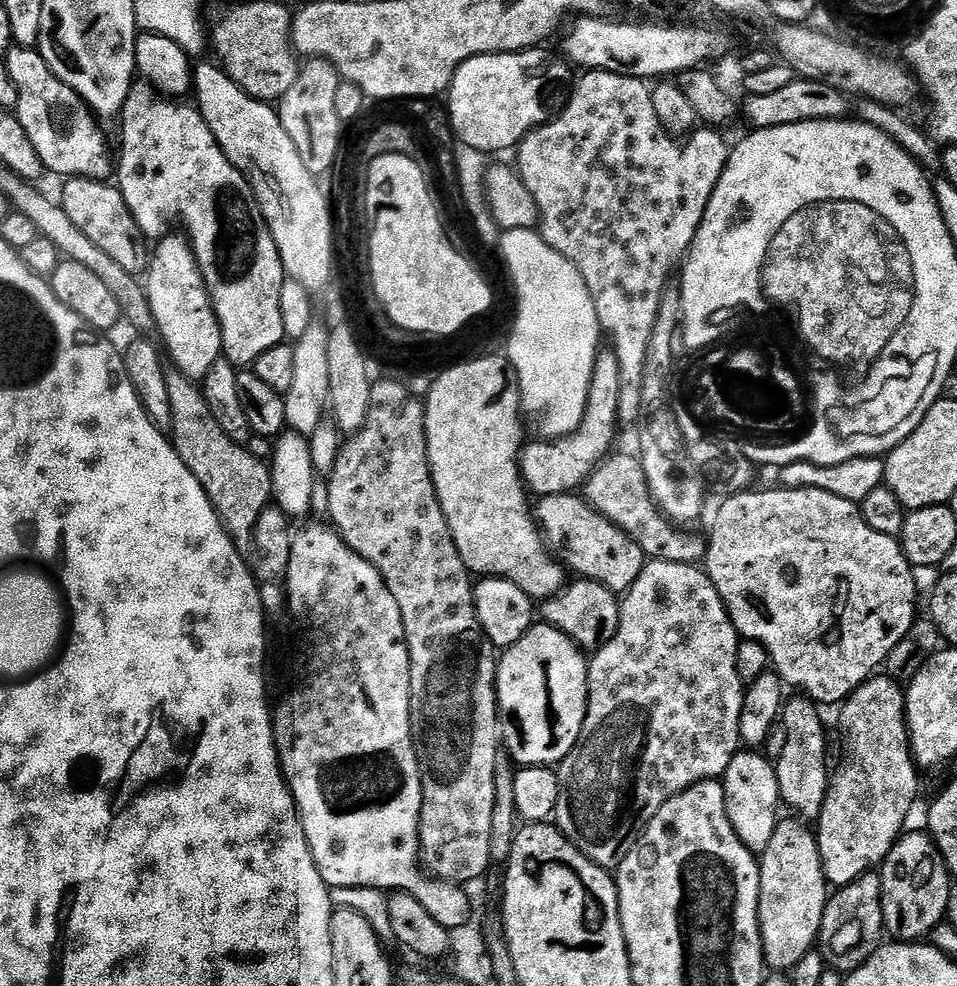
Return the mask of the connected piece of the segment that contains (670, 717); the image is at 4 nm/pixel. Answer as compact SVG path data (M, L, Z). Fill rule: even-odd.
M649 559L640 572L640 577L634 581L623 597L622 607L619 609L619 628L606 648L616 652L616 656L604 656L600 660L600 689L598 685L591 685L588 700L588 716L582 743L586 746L600 744L616 748L616 764L612 764L612 776L632 776L636 780L636 796L632 796L632 804L628 808L652 808L652 800L667 800L670 789L664 785L664 772L660 764L673 768L678 774L678 784L687 784L689 788L702 780L714 780L723 777L730 766L731 760L741 751L740 722L743 718L744 695L746 680L740 677L740 644L742 637L736 630L736 623L728 613L724 599L718 594L714 582L703 567L693 564L679 564L674 561Z

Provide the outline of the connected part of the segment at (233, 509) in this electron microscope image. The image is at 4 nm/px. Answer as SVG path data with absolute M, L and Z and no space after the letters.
M175 366L166 372L169 404L172 408L171 435L176 453L186 462L188 469L200 479L201 486L220 513L225 528L233 537L251 537L259 516L273 499L272 473L269 465L251 456L243 444L235 444L226 436L208 407L197 381L186 376Z

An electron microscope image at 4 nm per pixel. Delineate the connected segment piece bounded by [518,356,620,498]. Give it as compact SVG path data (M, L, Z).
M599 357L588 391L587 410L575 432L551 440L541 440L521 451L518 470L523 483L539 497L567 495L581 489L588 477L608 458L618 429L619 368L615 357Z

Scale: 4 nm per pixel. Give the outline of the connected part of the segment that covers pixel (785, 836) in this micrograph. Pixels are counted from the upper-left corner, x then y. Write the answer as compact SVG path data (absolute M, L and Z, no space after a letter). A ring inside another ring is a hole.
M786 818L781 819L774 830L773 837L770 838L770 842L763 850L762 859L764 861L759 861L758 867L761 870L761 898L760 898L760 924L761 924L761 934L764 939L764 959L767 961L767 967L772 970L792 970L792 967L807 954L811 948L815 949L817 947L820 938L820 927L824 921L824 911L828 909L828 901L830 899L830 885L828 883L828 878L824 874L824 863L820 857L820 845L818 843L818 836L815 831L812 832L807 828L804 823L799 819L792 818L794 820L786 820Z

